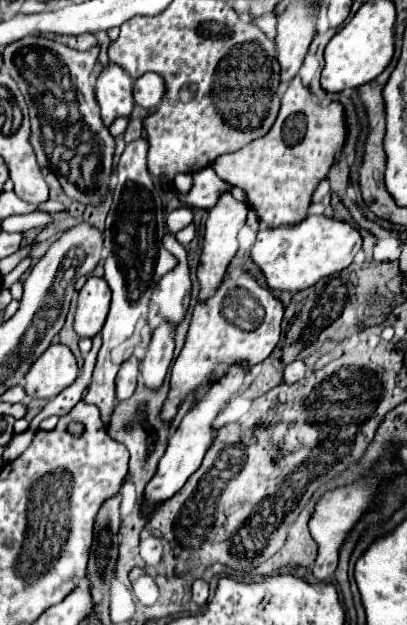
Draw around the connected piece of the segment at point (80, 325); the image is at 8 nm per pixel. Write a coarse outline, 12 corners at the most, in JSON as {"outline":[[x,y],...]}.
{"outline":[[87,278],[79,292],[73,328],[81,338],[103,330],[111,290]]}

